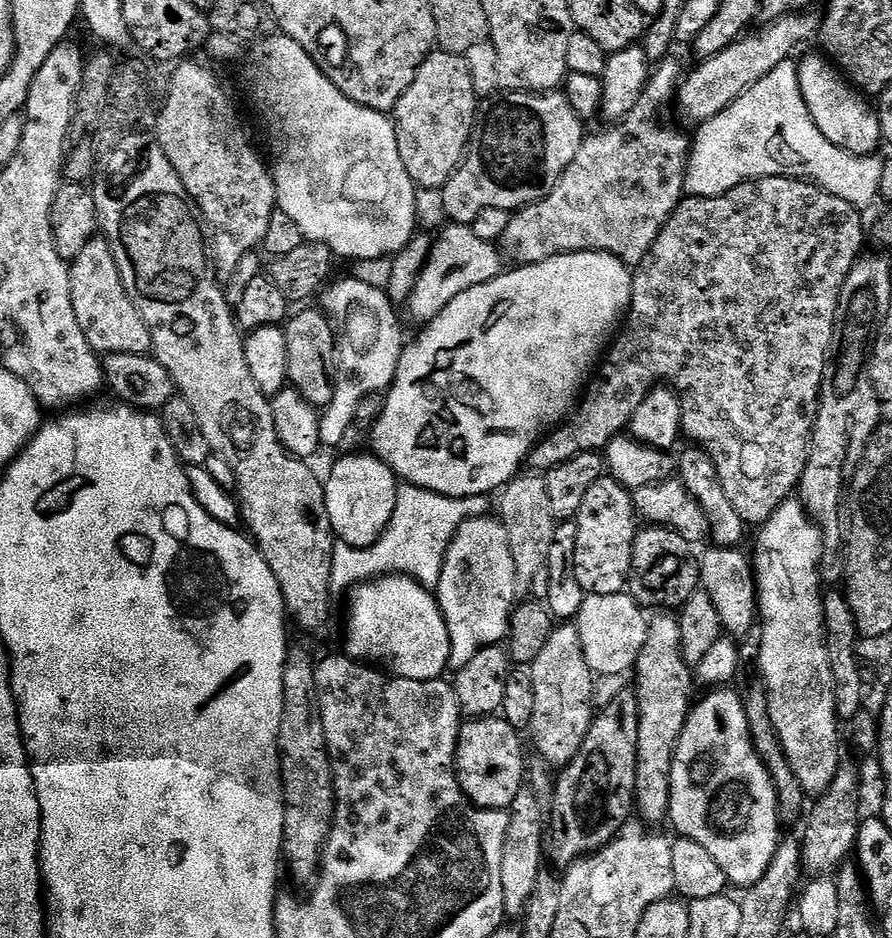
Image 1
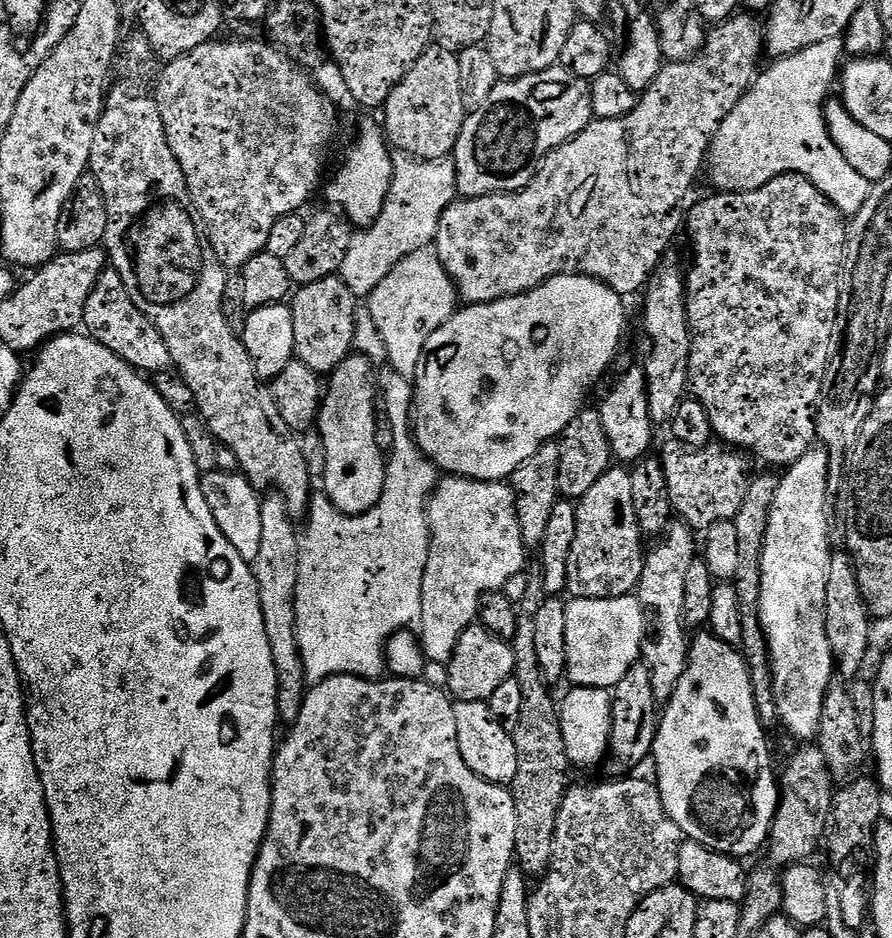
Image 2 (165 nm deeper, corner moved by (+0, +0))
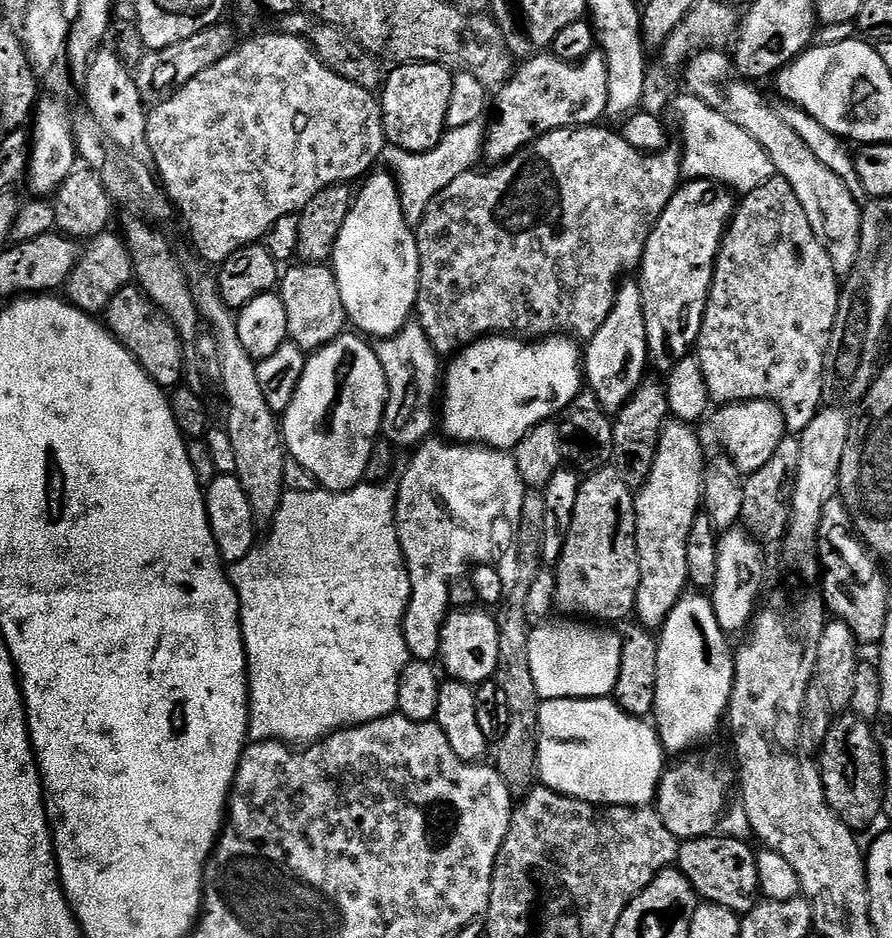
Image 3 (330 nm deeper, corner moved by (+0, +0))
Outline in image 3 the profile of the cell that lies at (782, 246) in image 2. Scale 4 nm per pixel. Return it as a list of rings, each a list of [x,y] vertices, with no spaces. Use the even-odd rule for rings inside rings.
[[[775,175],[765,185],[747,193],[739,201],[736,215],[733,216],[728,231],[724,234],[724,241],[720,243],[720,253],[716,259],[712,289],[708,295],[706,314],[698,337],[698,355],[706,378],[709,397],[720,406],[735,404],[742,400],[773,400],[782,410],[785,429],[792,434],[804,432],[806,426],[810,426],[810,422],[814,422],[817,412],[821,411],[822,408],[826,369],[830,364],[832,331],[838,314],[841,287],[842,280],[832,264],[830,254],[814,234],[814,226],[810,226],[810,218],[806,218],[806,210],[802,210],[802,202],[798,202],[798,194],[794,194],[790,182],[786,182],[780,176]]]

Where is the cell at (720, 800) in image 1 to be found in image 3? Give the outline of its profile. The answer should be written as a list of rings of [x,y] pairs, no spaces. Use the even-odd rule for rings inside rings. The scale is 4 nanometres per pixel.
[[[688,594],[688,595],[685,595],[683,598],[681,598],[680,601],[676,605],[674,605],[673,608],[670,609],[670,611],[668,611],[668,613],[666,613],[666,615],[663,617],[664,629],[662,630],[659,629],[659,632],[658,632],[658,639],[659,639],[660,645],[658,646],[658,682],[656,683],[656,707],[654,709],[654,727],[656,731],[660,733],[660,743],[663,744],[665,753],[668,753],[668,754],[672,754],[672,752],[682,752],[680,754],[687,753],[689,750],[692,750],[692,749],[687,750],[687,748],[692,748],[695,746],[695,744],[700,744],[703,742],[703,740],[710,739],[711,736],[714,735],[715,732],[719,730],[720,724],[722,728],[722,725],[725,723],[725,720],[726,720],[728,703],[730,702],[730,698],[732,697],[732,687],[734,686],[734,670],[736,669],[736,662],[734,659],[734,648],[731,648],[731,646],[728,645],[729,637],[722,630],[722,626],[718,626],[718,618],[716,617],[716,615],[714,614],[714,610],[712,609],[711,599],[709,599],[709,597],[704,594],[696,594],[696,595],[700,595],[700,596],[691,596],[691,594]]]

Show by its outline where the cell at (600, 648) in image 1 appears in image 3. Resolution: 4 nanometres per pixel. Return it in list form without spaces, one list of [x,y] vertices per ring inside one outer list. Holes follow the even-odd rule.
[[[548,618],[537,623],[528,633],[530,650],[530,674],[534,677],[534,686],[541,701],[545,700],[594,700],[608,698],[615,693],[618,682],[618,670],[622,666],[623,635],[619,631],[611,632],[611,627],[596,622],[585,622],[580,618]]]

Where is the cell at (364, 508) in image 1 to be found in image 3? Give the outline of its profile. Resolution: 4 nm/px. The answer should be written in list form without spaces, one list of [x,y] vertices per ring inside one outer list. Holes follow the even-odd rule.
[[[345,334],[339,336],[337,340],[332,340],[325,348],[318,348],[315,352],[311,353],[305,359],[304,373],[302,378],[298,382],[298,390],[294,390],[294,398],[290,402],[290,406],[282,414],[282,431],[284,433],[284,446],[289,457],[292,456],[317,480],[321,489],[329,492],[345,492],[351,488],[356,487],[366,477],[368,470],[368,463],[370,462],[370,454],[374,450],[376,441],[381,439],[382,429],[384,426],[384,410],[383,407],[377,406],[377,408],[368,408],[368,399],[372,396],[372,391],[380,392],[380,394],[387,393],[388,391],[388,379],[386,374],[382,370],[382,362],[376,357],[375,347],[363,335]]]

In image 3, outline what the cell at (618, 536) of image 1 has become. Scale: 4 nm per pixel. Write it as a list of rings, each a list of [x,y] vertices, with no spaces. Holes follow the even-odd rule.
[[[615,467],[597,468],[589,476],[592,477],[580,485],[572,524],[563,537],[564,549],[560,552],[560,561],[554,564],[557,580],[555,607],[564,611],[561,613],[576,618],[591,618],[596,622],[627,621],[627,616],[637,611],[636,595],[640,585],[640,559],[636,549],[636,498],[633,489],[629,488]]]

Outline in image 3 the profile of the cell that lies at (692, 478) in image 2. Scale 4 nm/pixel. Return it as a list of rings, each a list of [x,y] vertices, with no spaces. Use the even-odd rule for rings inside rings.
[[[742,400],[717,407],[699,425],[698,431],[701,446],[706,450],[725,448],[727,459],[740,474],[751,474],[770,462],[770,458],[774,458],[774,450],[778,450],[786,438],[784,415],[773,400]]]

